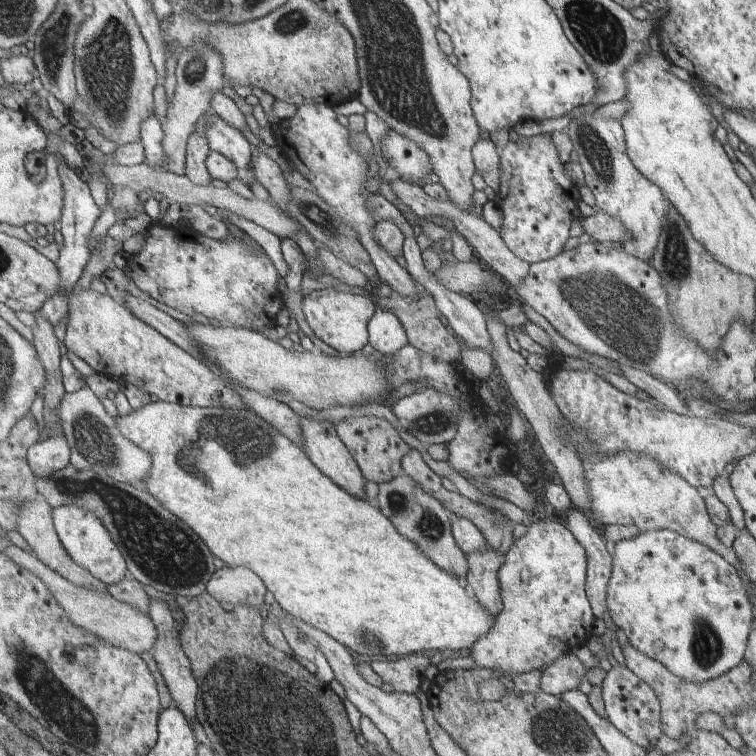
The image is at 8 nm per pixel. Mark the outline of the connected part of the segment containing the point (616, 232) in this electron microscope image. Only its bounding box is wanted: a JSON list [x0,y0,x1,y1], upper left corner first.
[581,211,630,244]

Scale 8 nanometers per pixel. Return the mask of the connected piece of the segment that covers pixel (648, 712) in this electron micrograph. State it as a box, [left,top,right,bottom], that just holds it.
[599,663,664,750]

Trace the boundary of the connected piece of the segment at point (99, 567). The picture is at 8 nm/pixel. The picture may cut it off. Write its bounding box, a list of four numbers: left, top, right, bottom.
[52,506,129,586]

